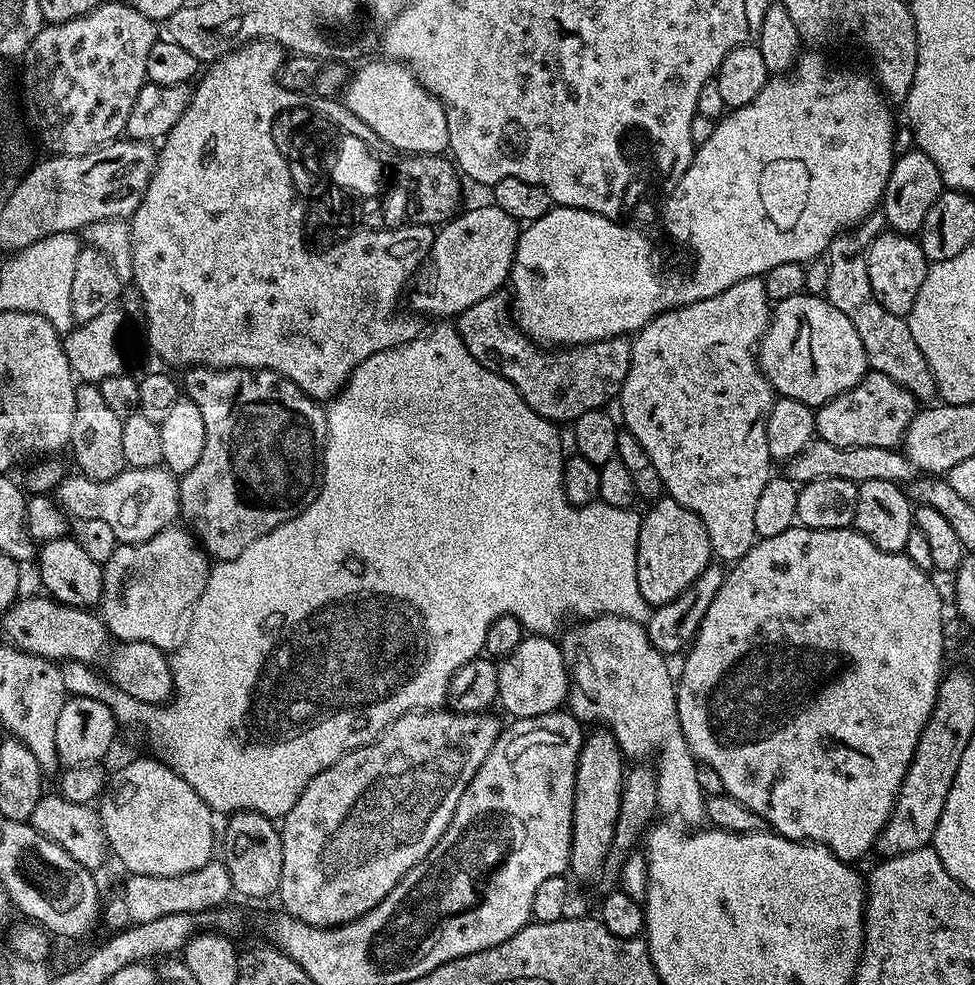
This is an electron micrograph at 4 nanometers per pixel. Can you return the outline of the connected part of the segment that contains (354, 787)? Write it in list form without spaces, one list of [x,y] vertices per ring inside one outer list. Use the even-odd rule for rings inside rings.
[[[417,710],[407,712],[404,716],[398,717],[376,740],[372,740],[366,746],[354,749],[353,752],[348,752],[342,758],[338,758],[338,762],[334,762],[329,768],[322,770],[322,774],[318,774],[308,783],[296,805],[282,820],[280,833],[282,838],[282,882],[278,893],[279,907],[283,911],[289,912],[294,918],[319,928],[339,928],[340,925],[348,924],[351,920],[357,920],[359,916],[364,916],[370,910],[374,910],[374,906],[378,906],[378,902],[382,902],[386,898],[386,894],[390,894],[390,890],[394,890],[394,886],[398,886],[398,882],[402,882],[406,873],[414,866],[418,866],[418,862],[422,862],[422,858],[426,858],[426,854],[430,854],[430,850],[434,850],[434,846],[442,838],[446,826],[450,826],[450,818],[458,806],[458,798],[462,798],[462,794],[474,778],[478,766],[482,766],[486,754],[490,754],[494,742],[501,734],[502,723],[500,724],[498,717],[492,715],[491,711]]]

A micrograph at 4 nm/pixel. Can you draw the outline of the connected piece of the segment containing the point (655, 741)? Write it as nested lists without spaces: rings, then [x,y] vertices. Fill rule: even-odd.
[[[594,616],[591,618],[581,619],[572,629],[569,627],[563,633],[564,641],[559,641],[559,648],[564,652],[564,658],[568,662],[568,698],[566,701],[567,711],[571,712],[577,720],[587,722],[587,720],[600,720],[601,725],[607,726],[613,732],[617,740],[626,742],[626,752],[629,757],[640,756],[636,758],[648,758],[648,755],[656,756],[654,759],[654,767],[656,769],[656,782],[658,784],[658,802],[656,803],[657,809],[661,813],[663,811],[665,817],[671,818],[673,821],[679,822],[684,826],[700,826],[705,823],[706,817],[704,814],[704,801],[706,799],[702,786],[698,786],[698,770],[696,765],[698,763],[695,756],[693,756],[690,746],[686,742],[686,738],[682,734],[682,726],[678,722],[678,706],[676,705],[676,685],[677,681],[674,679],[674,672],[668,669],[665,653],[659,652],[656,647],[650,642],[648,637],[648,629],[645,625],[627,620],[624,616]]]

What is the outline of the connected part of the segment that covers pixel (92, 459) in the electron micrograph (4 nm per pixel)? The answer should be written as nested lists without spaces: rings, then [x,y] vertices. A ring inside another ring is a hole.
[[[87,382],[81,383],[76,389],[74,398],[74,430],[70,453],[76,459],[79,475],[91,480],[109,480],[118,478],[125,470],[122,458],[122,426],[123,419],[114,410],[110,410],[102,399],[99,386]]]

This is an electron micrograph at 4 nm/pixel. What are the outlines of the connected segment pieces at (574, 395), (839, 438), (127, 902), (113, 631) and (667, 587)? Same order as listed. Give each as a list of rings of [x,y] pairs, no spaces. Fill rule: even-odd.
[[[504,294],[474,302],[474,306],[455,317],[454,323],[466,350],[470,350],[470,354],[474,354],[486,370],[499,372],[507,378],[514,390],[522,394],[530,410],[553,422],[574,422],[590,410],[604,408],[611,400],[613,403],[619,397],[620,385],[630,370],[632,346],[623,336],[572,346],[564,351],[545,350],[517,328],[510,311],[509,297]],[[564,368],[570,375],[576,376],[577,384],[564,384]],[[591,380],[600,384],[588,384]],[[607,380],[608,384],[604,384]]]
[[[869,370],[859,384],[830,398],[830,402],[815,409],[816,436],[830,446],[882,446],[896,448],[903,441],[910,422],[916,417],[918,401],[898,382],[886,374]]]
[[[213,862],[207,864],[206,866],[202,866],[198,870],[190,870],[190,874],[178,874],[177,876],[138,876],[135,874],[129,875],[127,877],[129,880],[125,882],[124,889],[120,892],[120,900],[116,900],[113,904],[105,903],[102,908],[102,920],[106,925],[109,924],[109,929],[119,930],[129,924],[141,924],[142,922],[154,922],[154,918],[162,918],[166,914],[186,914],[187,912],[205,912],[206,910],[210,910],[211,908],[219,908],[221,905],[225,903],[224,900],[227,896],[231,897],[233,895],[232,891],[232,883],[230,882],[230,874],[226,870],[226,866],[223,862]]]
[[[180,526],[160,531],[144,543],[119,543],[114,547],[102,564],[100,614],[109,635],[120,642],[148,642],[165,652],[173,649],[180,638],[183,616],[185,619],[195,607],[208,581],[211,572],[208,554],[196,537]]]
[[[661,498],[649,508],[648,513],[643,513],[638,534],[638,590],[653,608],[661,608],[666,602],[674,602],[708,568],[713,555],[706,526],[702,526],[698,514],[671,498]]]

